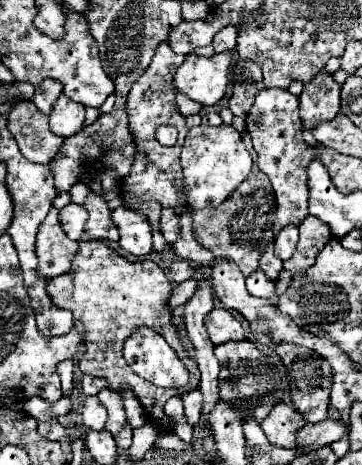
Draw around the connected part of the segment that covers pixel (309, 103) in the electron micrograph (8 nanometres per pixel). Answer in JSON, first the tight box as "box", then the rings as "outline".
{"box":[299,71,341,127],"outline":[[[319,71],[313,81],[303,83],[303,93],[299,95],[299,105],[301,105],[301,119],[303,125],[307,127],[315,127],[319,121],[329,121],[339,113],[339,91],[341,85],[333,79],[331,73],[327,71]]]}

